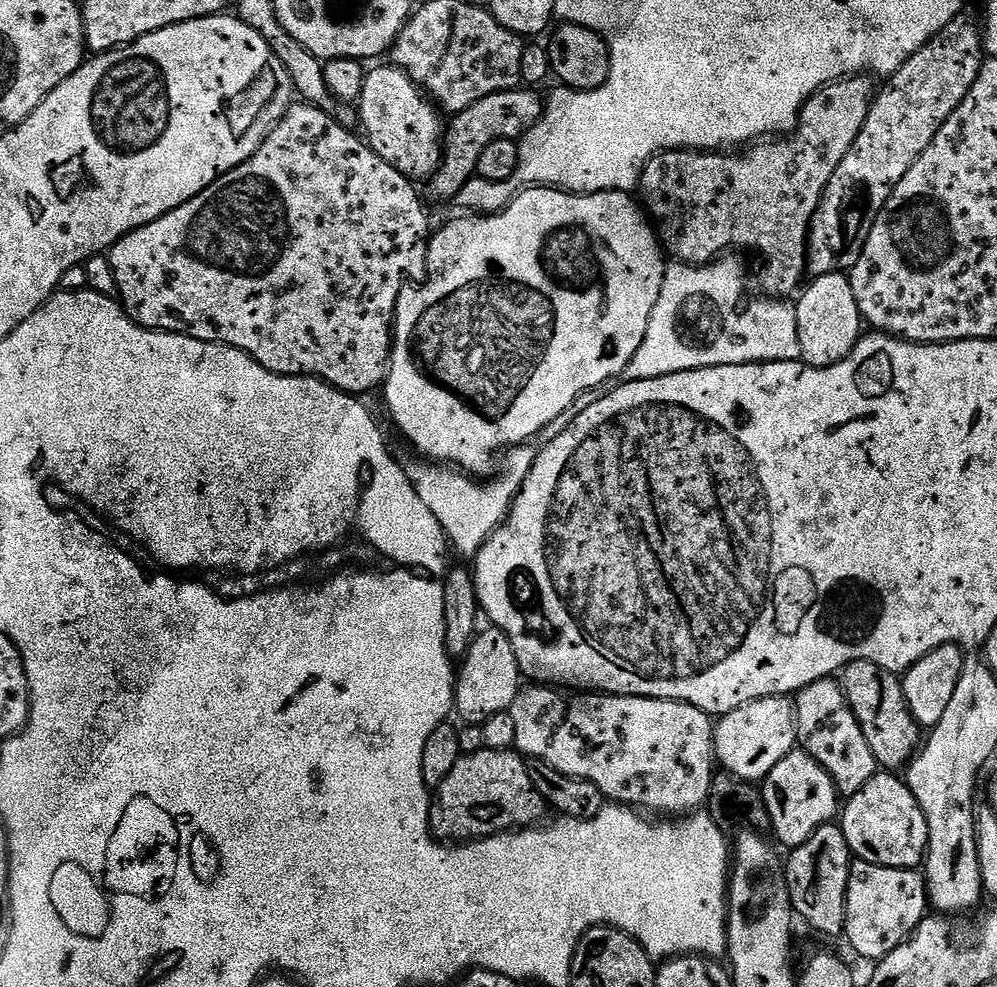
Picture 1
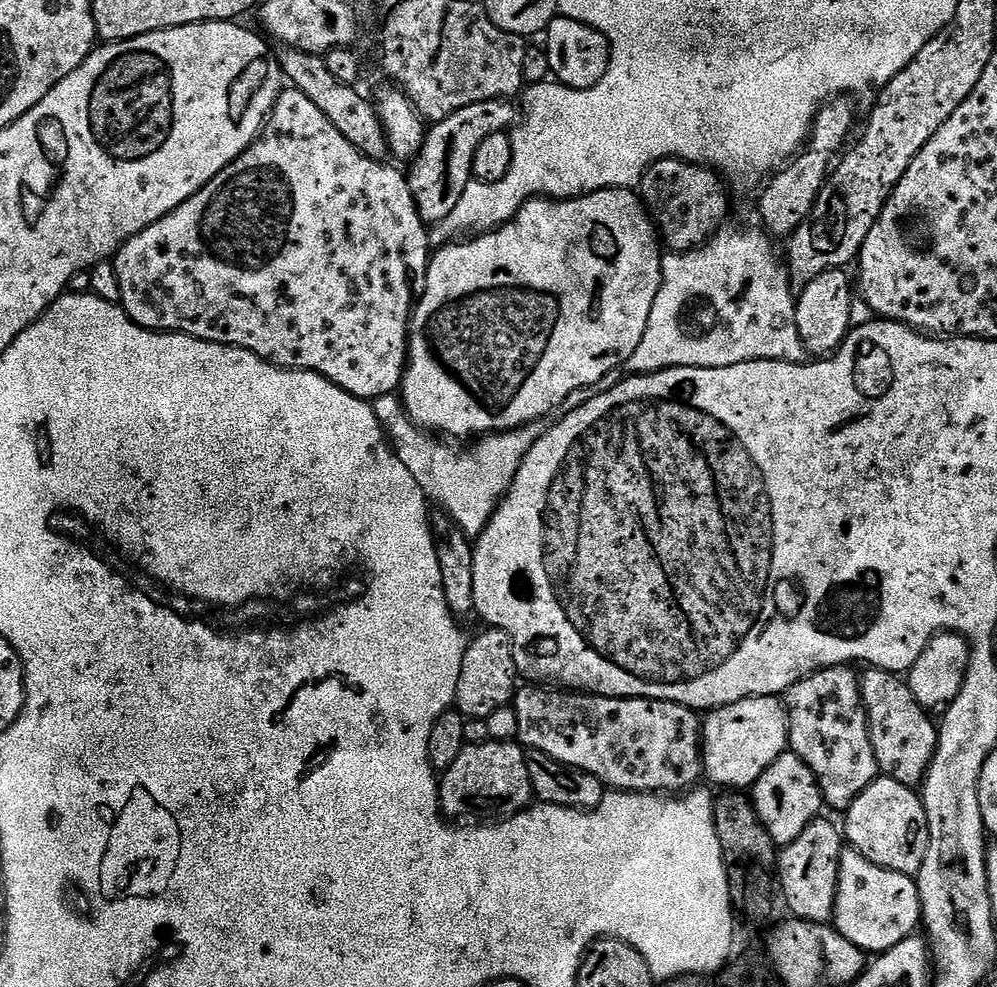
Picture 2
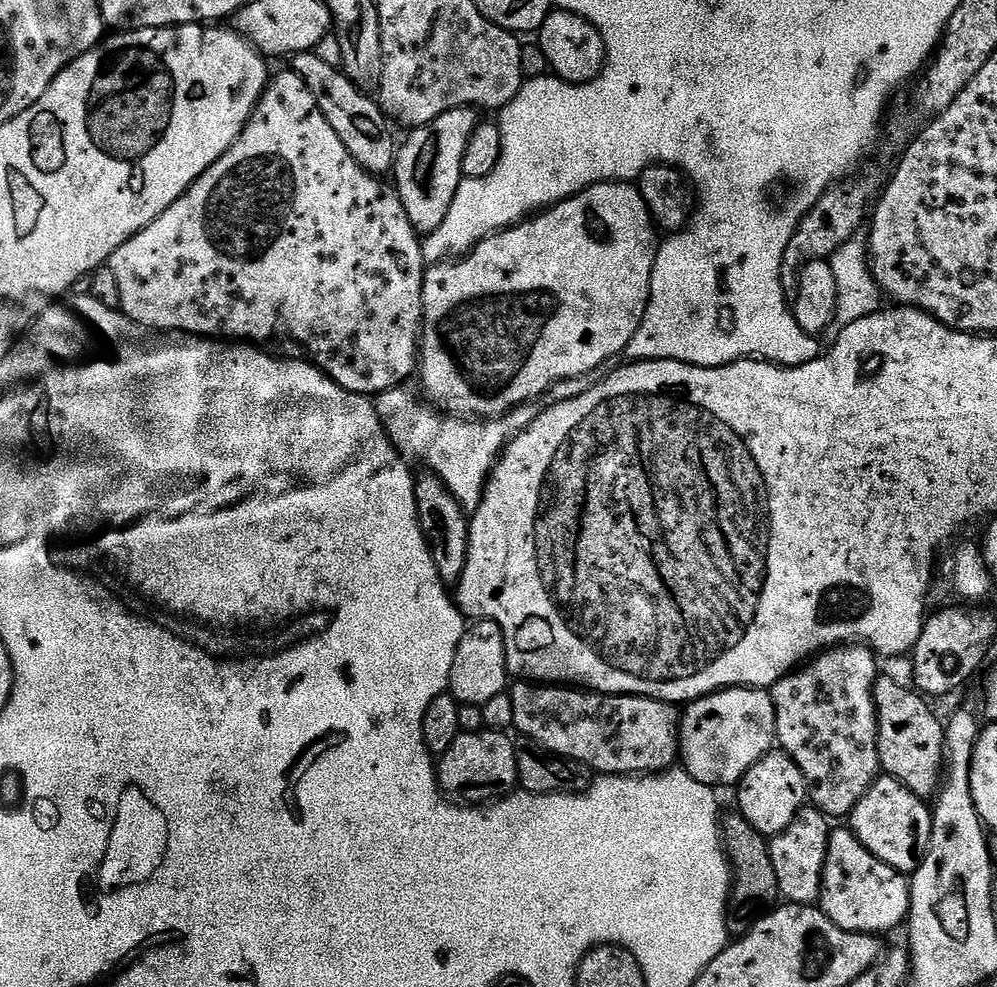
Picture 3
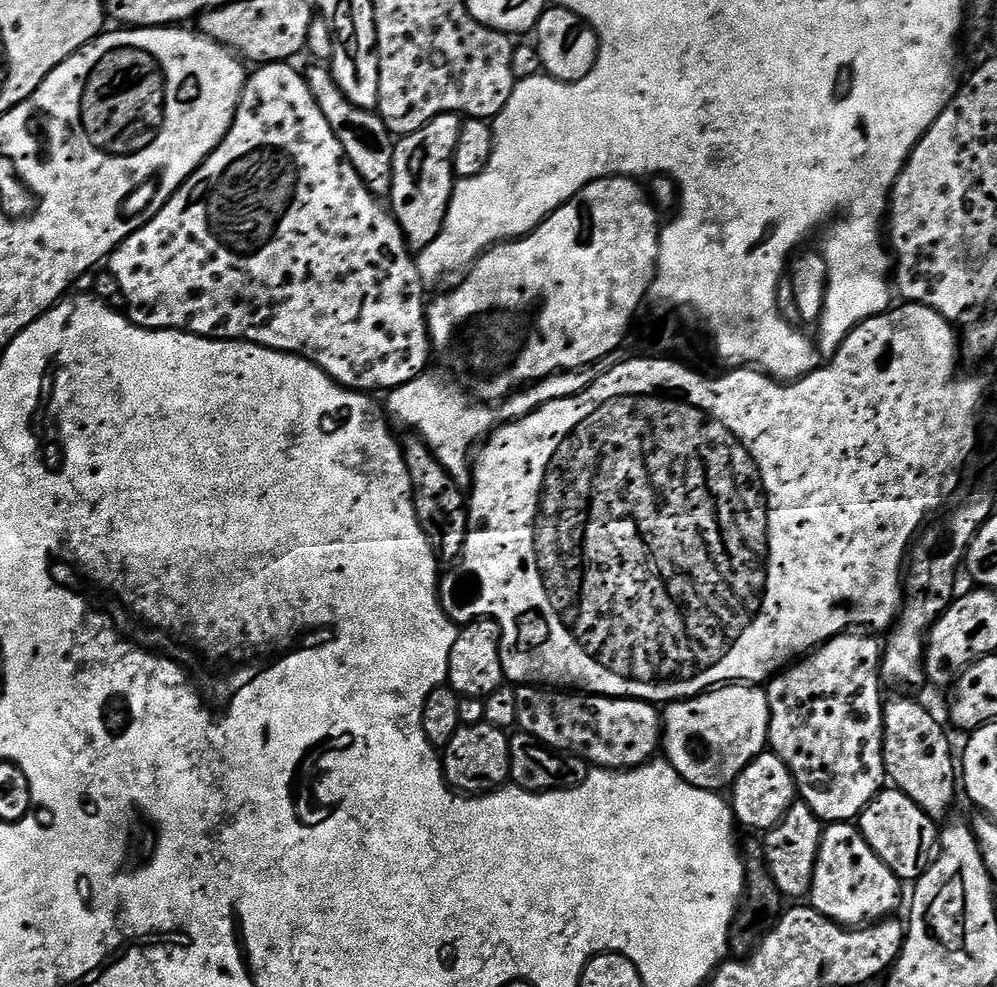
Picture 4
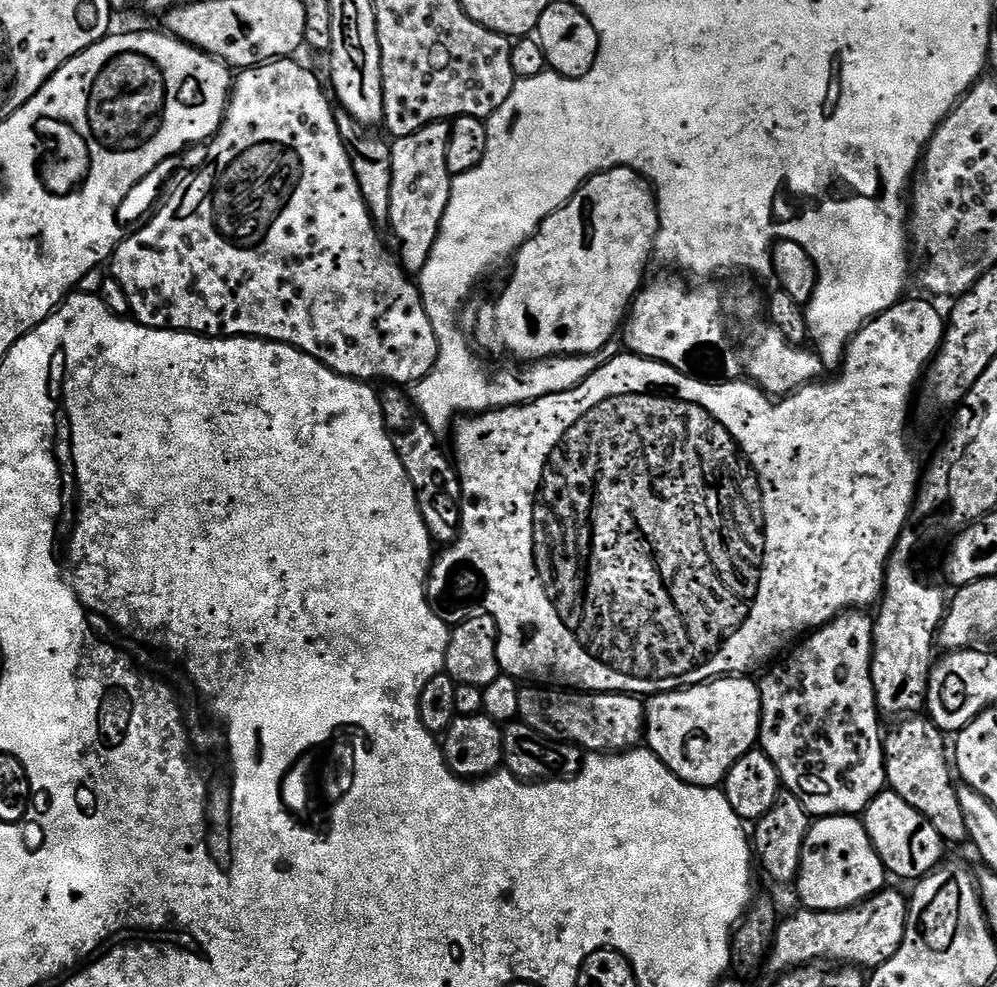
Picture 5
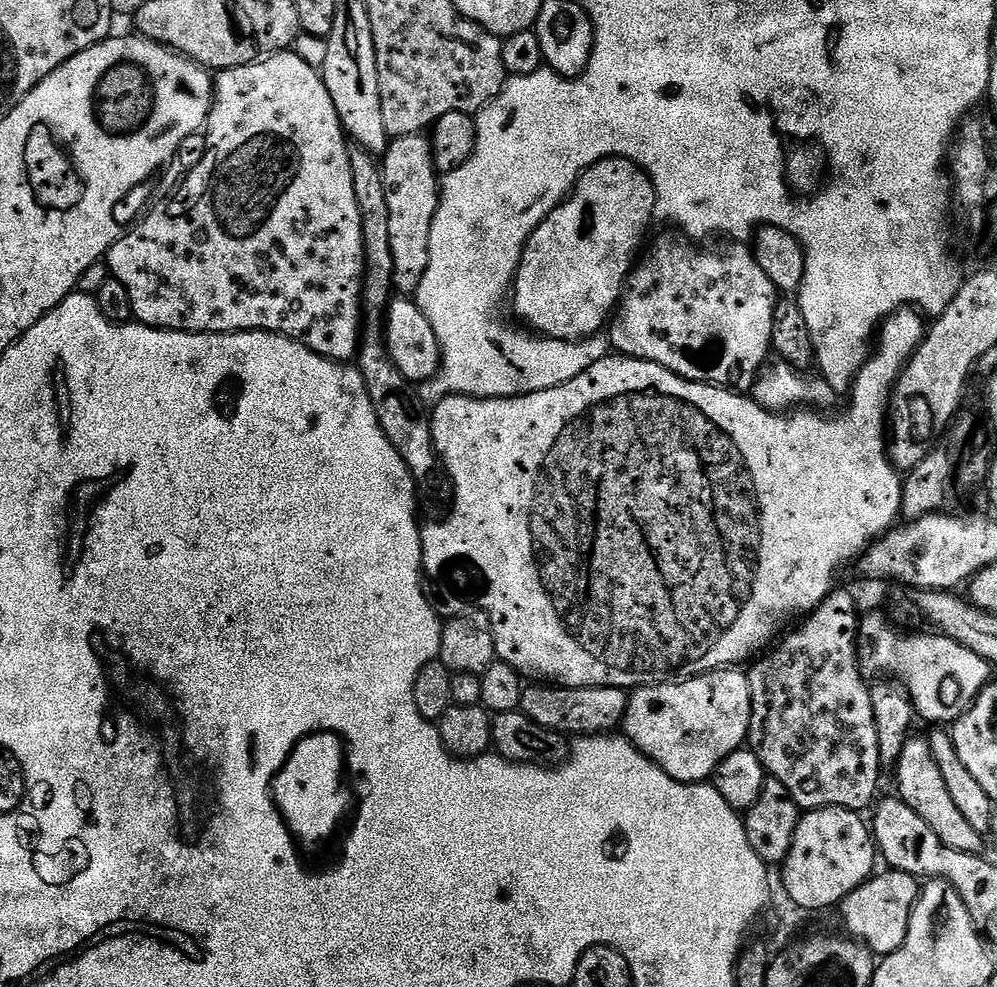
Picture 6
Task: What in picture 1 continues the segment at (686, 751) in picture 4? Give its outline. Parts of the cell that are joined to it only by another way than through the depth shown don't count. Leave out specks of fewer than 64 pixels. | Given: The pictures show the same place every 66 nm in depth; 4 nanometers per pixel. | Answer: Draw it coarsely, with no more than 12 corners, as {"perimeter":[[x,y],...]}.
{"perimeter":[[752,700],[715,725],[719,767],[765,776],[797,747],[796,705]]}

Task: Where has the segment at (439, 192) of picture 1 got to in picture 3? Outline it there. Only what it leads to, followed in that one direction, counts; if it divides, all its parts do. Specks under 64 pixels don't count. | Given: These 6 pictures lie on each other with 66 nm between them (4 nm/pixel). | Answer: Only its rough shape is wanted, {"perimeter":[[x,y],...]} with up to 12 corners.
{"perimeter":[[455,108],[399,145],[394,187],[417,233],[438,230],[478,123]]}

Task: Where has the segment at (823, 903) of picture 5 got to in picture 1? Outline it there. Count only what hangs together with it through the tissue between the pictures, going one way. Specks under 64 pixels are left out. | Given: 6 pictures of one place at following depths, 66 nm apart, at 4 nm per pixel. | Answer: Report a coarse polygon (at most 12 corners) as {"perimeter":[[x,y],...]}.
{"perimeter":[[857,859],[844,936],[879,962],[929,908],[911,868]]}

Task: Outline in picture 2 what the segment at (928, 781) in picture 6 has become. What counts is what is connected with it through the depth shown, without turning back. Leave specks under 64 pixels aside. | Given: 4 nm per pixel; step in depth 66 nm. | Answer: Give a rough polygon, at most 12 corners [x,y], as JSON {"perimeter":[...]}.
{"perimeter":[[897,673],[860,676],[880,772],[919,789],[938,746]]}

